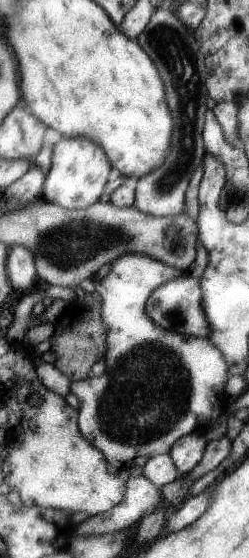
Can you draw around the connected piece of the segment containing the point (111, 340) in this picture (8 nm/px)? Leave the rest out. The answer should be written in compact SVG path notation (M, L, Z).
M129 253L129 255L119 257L119 259L113 261L113 263L105 265L92 277L96 291L102 297L103 323L105 323L105 327L108 329L106 340L108 349L105 358L106 368L100 377L91 376L80 382L72 382L72 393L79 401L79 425L81 433L105 455L113 473L123 470L129 471L132 464L135 464L136 462L142 463L144 460L156 457L160 454L170 454L173 447L177 444L177 441L181 440L181 437L188 436L189 433L194 433L200 429L200 425L202 425L200 424L201 419L211 417L211 415L215 417L214 415L219 414L219 405L226 405L222 402L222 398L225 395L225 385L227 385L230 375L229 365L227 365L225 355L221 352L221 349L218 349L213 345L213 343L209 341L209 338L192 337L181 333L175 333L175 331L167 331L167 329L163 329L163 327L157 325L157 323L148 315L147 305L149 297L153 295L153 291L167 283L167 281L174 279L174 277L180 277L184 274L185 273L177 269L177 267L167 265L167 263L163 263L163 261L157 261L157 259L153 259L148 255Z

